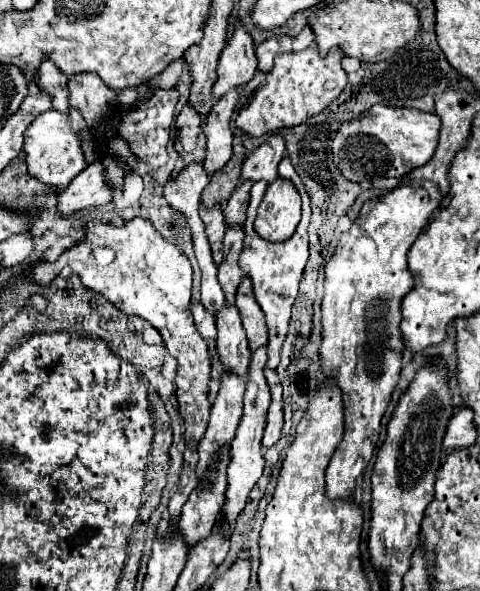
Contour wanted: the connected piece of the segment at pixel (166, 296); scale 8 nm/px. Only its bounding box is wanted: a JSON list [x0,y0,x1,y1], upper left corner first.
[25,219,211,533]

